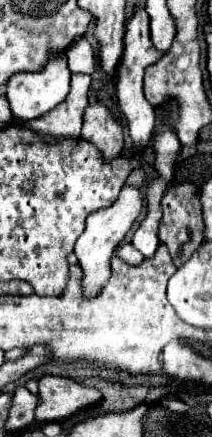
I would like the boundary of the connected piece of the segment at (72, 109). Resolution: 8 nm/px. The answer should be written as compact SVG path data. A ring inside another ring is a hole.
M73 75L67 99L61 105L57 105L53 113L41 117L41 121L31 121L27 125L37 133L49 133L55 137L79 137L83 113L89 105L87 101L89 83L91 83L89 75Z

